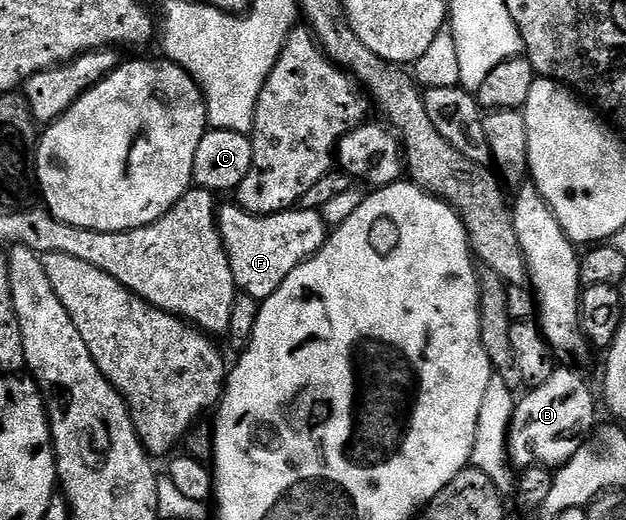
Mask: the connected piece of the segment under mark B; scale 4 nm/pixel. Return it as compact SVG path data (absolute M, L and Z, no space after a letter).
M554 369L551 380L539 388L529 390L526 398L516 403L513 408L513 419L509 425L509 461L514 467L524 468L526 466L547 466L556 468L579 452L579 448L587 441L587 436L592 435L595 430L593 421L597 418L597 406L593 403L593 390L585 383L581 374L573 370Z

